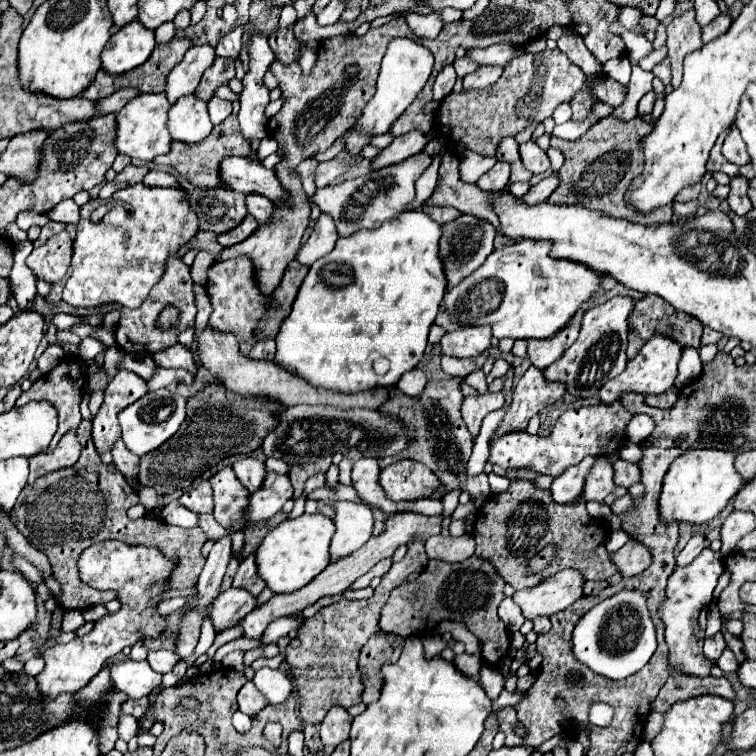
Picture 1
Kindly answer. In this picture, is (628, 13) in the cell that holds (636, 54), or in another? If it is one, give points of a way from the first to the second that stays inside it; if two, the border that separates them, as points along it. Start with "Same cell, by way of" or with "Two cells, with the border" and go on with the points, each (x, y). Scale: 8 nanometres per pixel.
Two cells, with the border (619, 21), (620, 24), (622, 24), (622, 26), (625, 26), (628, 30), (633, 30), (638, 34), (644, 35)

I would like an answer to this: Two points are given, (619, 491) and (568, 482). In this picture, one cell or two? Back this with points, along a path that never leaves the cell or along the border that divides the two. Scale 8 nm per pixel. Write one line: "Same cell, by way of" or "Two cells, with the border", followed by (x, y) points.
Two cells, with the border (582, 495), (587, 477), (594, 464), (602, 458), (613, 463)

